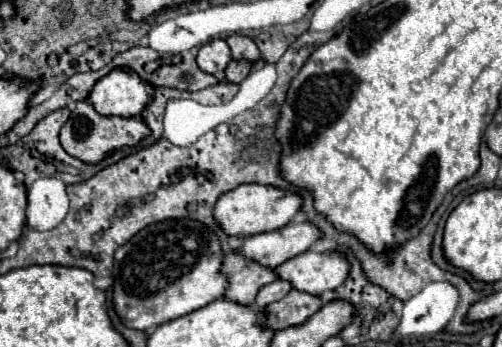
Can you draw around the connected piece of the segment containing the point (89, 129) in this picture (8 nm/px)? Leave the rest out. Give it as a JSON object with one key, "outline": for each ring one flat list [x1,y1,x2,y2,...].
{"outline":[[82,100,72,106,72,114,70,114,68,122,62,126,60,142,70,156,82,158,84,162,100,162,108,152,122,148,122,146,134,146,148,134,150,134,150,130,142,122,140,116,134,116,134,118,102,116,92,108,92,104,88,100]]}

